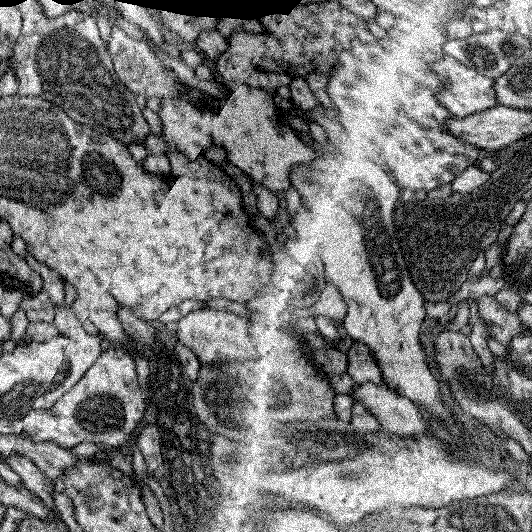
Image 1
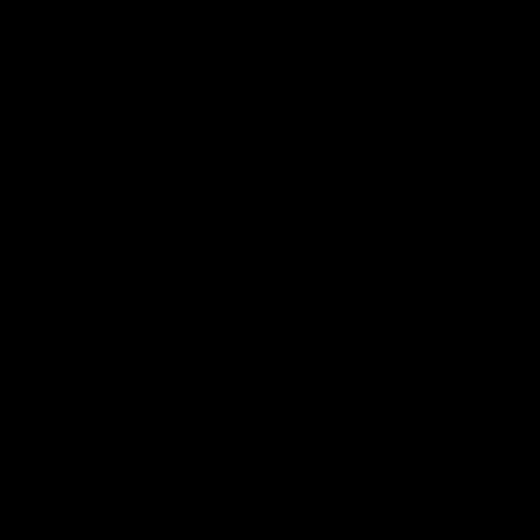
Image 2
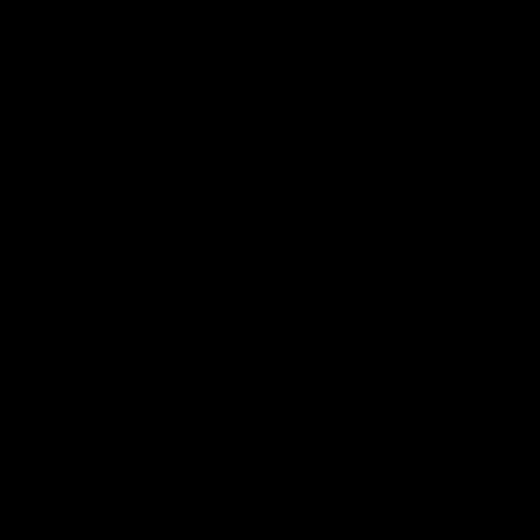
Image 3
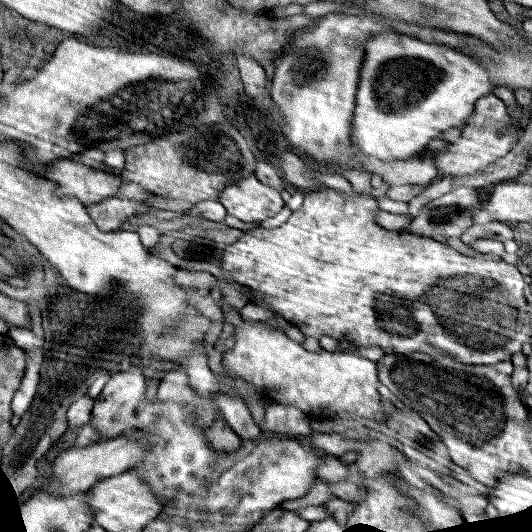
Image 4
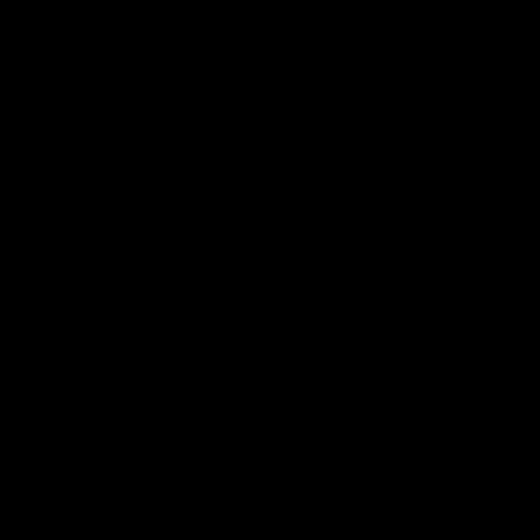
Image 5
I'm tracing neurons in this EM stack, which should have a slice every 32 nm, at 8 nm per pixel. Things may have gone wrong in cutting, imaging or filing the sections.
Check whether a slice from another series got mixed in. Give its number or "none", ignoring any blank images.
none

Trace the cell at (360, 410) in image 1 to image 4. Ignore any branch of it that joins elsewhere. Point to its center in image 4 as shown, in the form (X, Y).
(94, 158)

